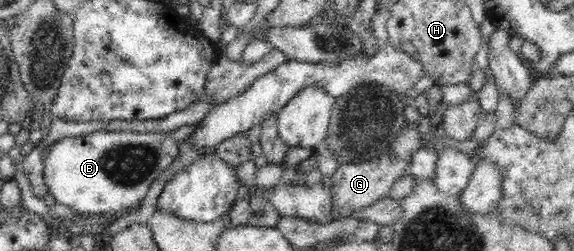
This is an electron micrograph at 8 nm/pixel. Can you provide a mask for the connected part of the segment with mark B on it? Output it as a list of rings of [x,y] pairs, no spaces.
[[[97,131],[63,138],[47,149],[44,160],[44,177],[49,200],[69,206],[81,215],[119,214],[140,204],[151,184],[173,164],[178,154],[179,143],[173,135],[164,131],[145,134],[133,131]]]

